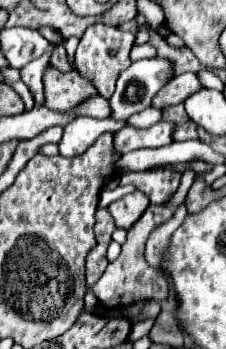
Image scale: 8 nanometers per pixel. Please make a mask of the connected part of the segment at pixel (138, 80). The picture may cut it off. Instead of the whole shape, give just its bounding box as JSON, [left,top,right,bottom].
[110,58,172,120]

